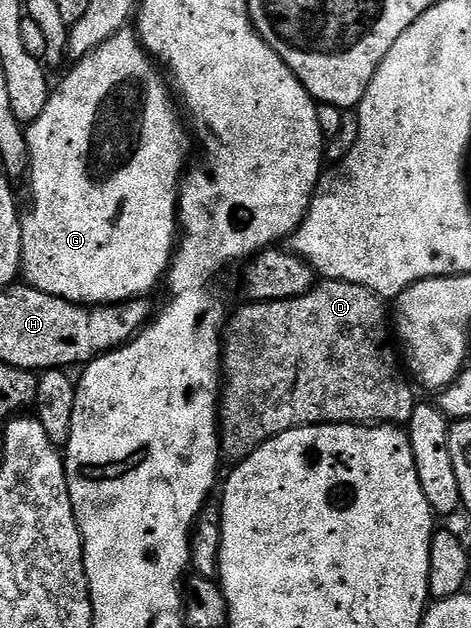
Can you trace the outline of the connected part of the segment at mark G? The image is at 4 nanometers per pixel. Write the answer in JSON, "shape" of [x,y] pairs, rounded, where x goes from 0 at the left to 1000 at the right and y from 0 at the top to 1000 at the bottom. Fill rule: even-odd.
{"shape":[[[280,45],[255,48],[240,61],[219,67],[206,80],[168,94],[155,105],[161,107],[121,137],[117,132],[115,142],[102,151],[98,172],[89,172],[89,185],[81,185],[81,191],[64,196],[55,207],[59,221],[55,290],[68,295],[68,330],[55,334],[42,355],[47,363],[42,427],[49,447],[57,454],[106,471],[123,471],[142,481],[161,481],[168,487],[244,487],[251,481],[295,476],[312,470],[306,467],[327,460],[338,449],[342,454],[344,444],[355,438],[357,427],[365,420],[369,393],[378,385],[378,304],[386,279],[403,258],[401,209],[395,201],[391,209],[391,201],[382,196],[384,177],[361,142],[359,126],[350,123],[342,107],[301,72],[299,62],[289,62]]]}

